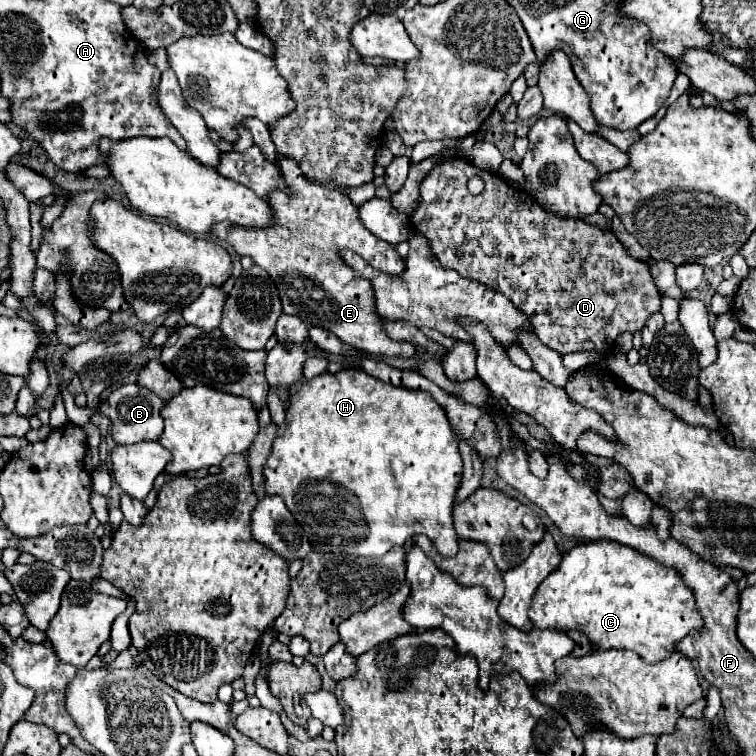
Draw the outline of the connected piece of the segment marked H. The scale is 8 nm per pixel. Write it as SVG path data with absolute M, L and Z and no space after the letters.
M339 369L335 373L323 373L313 377L311 381L303 381L301 387L297 389L297 393L291 395L289 399L289 407L287 407L287 415L285 415L285 423L279 427L279 433L275 437L273 443L273 453L269 455L265 467L263 467L263 477L265 477L265 489L267 493L277 493L283 497L285 505L289 507L289 511L293 513L293 517L301 523L303 531L307 533L313 551L319 553L339 553L337 547L343 545L341 553L363 553L369 557L381 557L383 553L387 553L391 547L395 545L405 545L413 535L423 533L427 535L433 545L437 547L437 551L443 557L455 557L457 553L457 533L453 527L453 503L455 503L455 495L459 489L459 481L463 475L463 459L459 453L459 443L457 443L457 435L449 425L449 419L445 415L445 409L425 391L415 391L415 389L407 389L407 387L395 387L389 385L381 379L375 379L371 375L367 375L363 369Z

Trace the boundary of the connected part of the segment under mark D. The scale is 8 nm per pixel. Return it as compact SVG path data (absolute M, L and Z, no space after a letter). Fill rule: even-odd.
M441 157L435 163L435 167L427 173L427 177L421 183L421 203L415 209L415 213L409 217L409 223L411 223L411 227L415 231L419 231L419 233L423 233L427 237L427 241L429 241L429 245L431 245L437 261L445 269L453 269L461 277L467 277L467 279L473 279L473 281L481 281L483 285L487 285L487 287L491 287L491 289L495 289L499 293L507 293L507 297L511 297L511 301L515 301L515 305L519 305L519 309L527 313L537 339L543 345L555 349L559 355L565 355L565 353L571 353L571 351L591 351L591 349L601 351L601 353L609 353L613 349L615 339L617 339L619 333L623 333L623 331L629 331L629 333L641 331L645 327L645 321L649 319L649 315L661 311L661 293L655 287L655 281L653 281L653 277L649 273L649 265L643 263L643 261L633 259L627 253L627 249L617 241L617 237L613 235L613 231L601 231L599 227L589 225L589 223L585 223L581 219L579 221L567 221L563 217L555 217L553 213L547 213L527 191L513 189L499 175L475 167L465 157ZM475 175L485 181L485 191L481 195L471 195L467 191L467 181L471 177L475 177Z

